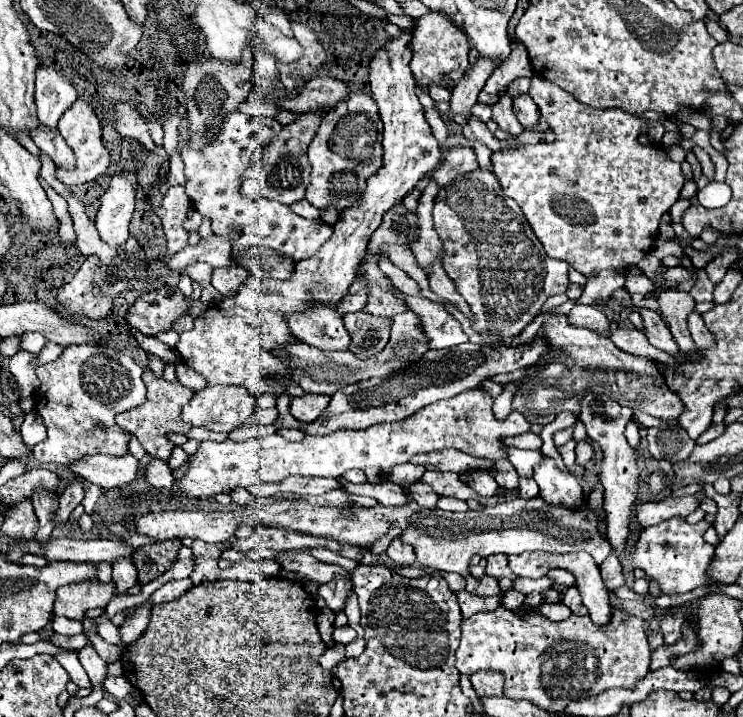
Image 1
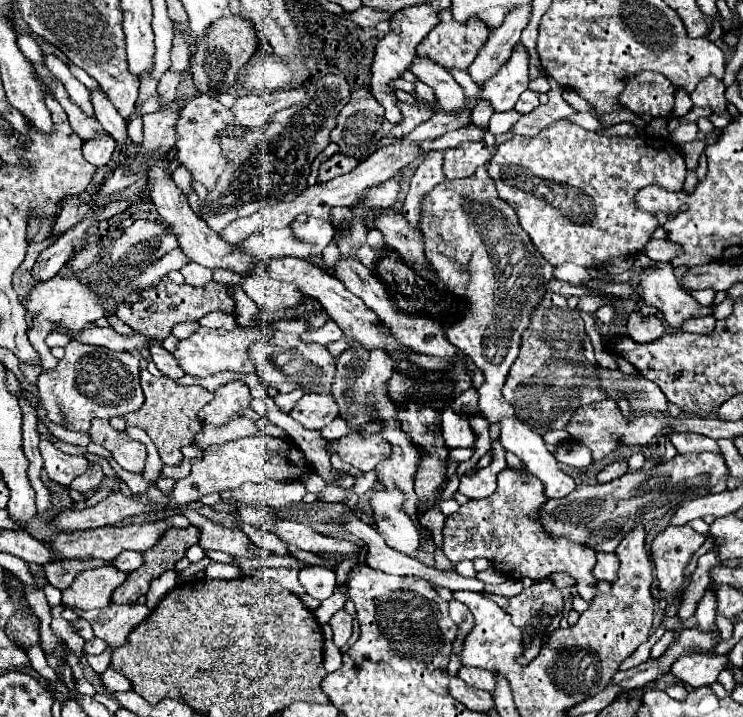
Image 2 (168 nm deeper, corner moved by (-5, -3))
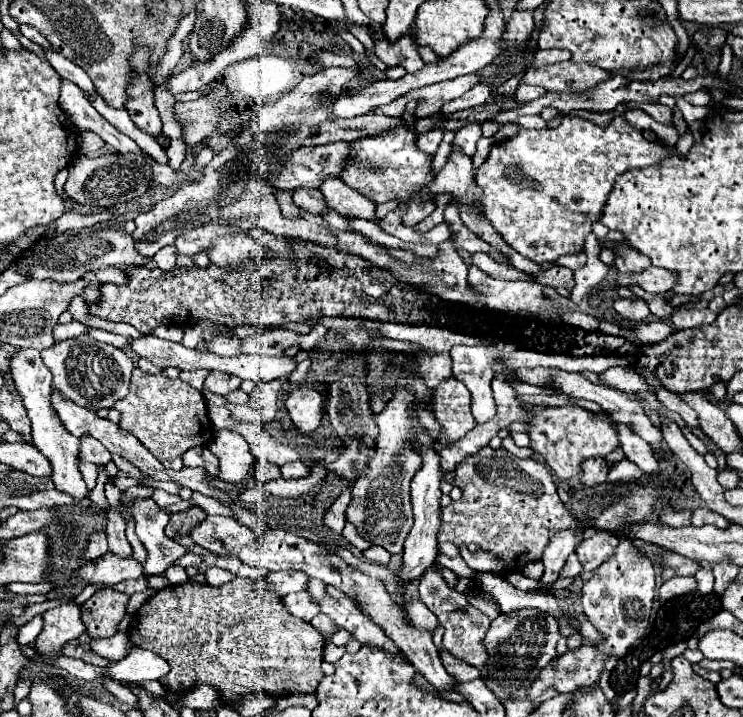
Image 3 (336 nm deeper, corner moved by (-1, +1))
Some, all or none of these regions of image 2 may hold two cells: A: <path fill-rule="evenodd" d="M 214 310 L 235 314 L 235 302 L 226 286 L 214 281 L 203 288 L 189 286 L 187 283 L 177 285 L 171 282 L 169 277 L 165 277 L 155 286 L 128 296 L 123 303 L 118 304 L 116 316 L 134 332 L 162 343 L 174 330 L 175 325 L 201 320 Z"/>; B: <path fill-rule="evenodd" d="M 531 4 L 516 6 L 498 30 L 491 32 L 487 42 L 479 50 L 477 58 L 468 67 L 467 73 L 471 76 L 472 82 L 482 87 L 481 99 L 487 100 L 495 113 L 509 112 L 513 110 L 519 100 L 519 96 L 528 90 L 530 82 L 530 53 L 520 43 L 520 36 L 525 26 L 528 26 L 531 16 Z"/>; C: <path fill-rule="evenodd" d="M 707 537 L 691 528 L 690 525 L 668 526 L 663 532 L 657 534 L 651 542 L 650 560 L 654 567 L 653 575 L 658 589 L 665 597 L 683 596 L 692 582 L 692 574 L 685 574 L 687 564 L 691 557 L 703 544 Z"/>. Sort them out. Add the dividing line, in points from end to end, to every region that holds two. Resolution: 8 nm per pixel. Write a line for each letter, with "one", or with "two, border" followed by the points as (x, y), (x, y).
A: one
B: two, border (519, 43), (514, 46), (506, 62), (481, 86)
C: one

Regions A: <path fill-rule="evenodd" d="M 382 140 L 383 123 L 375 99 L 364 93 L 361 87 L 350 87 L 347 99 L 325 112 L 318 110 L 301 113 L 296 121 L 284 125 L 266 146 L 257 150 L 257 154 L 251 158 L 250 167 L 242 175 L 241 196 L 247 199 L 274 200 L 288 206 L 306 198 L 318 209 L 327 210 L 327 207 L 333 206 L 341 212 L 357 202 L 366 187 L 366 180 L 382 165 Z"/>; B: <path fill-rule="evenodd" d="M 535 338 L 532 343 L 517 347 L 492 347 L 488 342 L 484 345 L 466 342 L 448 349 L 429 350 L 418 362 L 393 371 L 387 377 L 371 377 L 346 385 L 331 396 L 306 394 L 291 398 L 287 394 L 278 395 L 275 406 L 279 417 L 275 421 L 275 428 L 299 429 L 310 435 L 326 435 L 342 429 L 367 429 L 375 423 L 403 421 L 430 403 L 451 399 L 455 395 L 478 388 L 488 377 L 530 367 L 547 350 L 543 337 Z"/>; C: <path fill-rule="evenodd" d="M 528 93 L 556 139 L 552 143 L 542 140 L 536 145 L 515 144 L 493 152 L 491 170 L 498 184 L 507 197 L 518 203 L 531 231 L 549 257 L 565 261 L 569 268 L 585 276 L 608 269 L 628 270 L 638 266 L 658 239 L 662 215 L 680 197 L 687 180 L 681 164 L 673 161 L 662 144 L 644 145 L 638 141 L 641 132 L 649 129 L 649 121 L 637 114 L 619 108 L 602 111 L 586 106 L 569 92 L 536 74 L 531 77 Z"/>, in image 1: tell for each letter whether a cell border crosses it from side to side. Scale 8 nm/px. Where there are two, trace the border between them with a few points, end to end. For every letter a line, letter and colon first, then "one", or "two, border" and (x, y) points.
A: two, border (325, 112), (307, 147), (310, 171), (305, 197)
B: two, border (331, 396), (326, 408), (309, 423), (297, 420), (289, 412), (288, 403), (291, 398)
C: one

